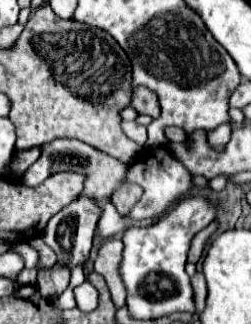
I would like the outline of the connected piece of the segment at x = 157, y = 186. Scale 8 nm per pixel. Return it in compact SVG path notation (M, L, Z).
M154 148L154 150L146 150L130 168L128 178L130 182L136 182L144 188L142 198L132 206L128 218L132 220L144 220L144 218L152 218L164 210L168 210L170 204L178 202L180 198L184 198L190 190L192 190L192 182L190 182L190 172L184 170L184 166L170 154L168 148Z

